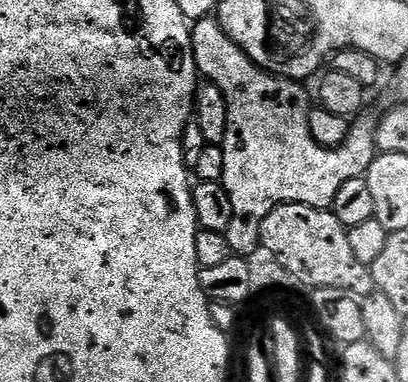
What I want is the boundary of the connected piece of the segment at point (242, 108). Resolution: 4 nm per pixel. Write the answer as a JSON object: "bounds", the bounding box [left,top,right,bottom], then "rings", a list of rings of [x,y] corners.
{"bounds":[192,16,378,259],"rings":[[[215,16],[204,17],[192,25],[192,46],[194,59],[200,68],[201,74],[212,81],[222,91],[226,98],[226,139],[224,150],[224,179],[222,184],[230,195],[230,204],[234,207],[234,219],[230,219],[227,239],[233,254],[245,259],[251,258],[255,249],[261,248],[260,232],[262,223],[270,211],[279,205],[309,205],[315,209],[328,209],[334,203],[334,195],[342,188],[346,179],[358,179],[367,174],[370,163],[378,152],[376,147],[375,120],[371,121],[368,115],[361,116],[351,122],[348,137],[337,149],[327,149],[318,144],[314,135],[310,135],[308,126],[308,93],[299,80],[286,77],[277,77],[252,61],[250,55],[243,50],[227,34]]]}

